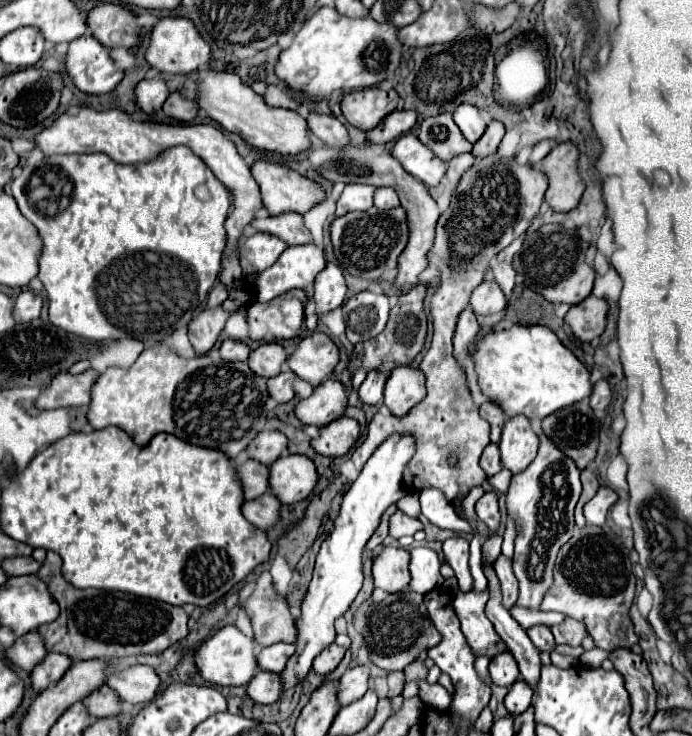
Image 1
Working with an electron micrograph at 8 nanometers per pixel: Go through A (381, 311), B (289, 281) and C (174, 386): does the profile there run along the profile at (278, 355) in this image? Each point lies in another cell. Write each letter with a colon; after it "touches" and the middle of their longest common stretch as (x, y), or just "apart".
A: apart
B: apart
C: touches (254, 372)

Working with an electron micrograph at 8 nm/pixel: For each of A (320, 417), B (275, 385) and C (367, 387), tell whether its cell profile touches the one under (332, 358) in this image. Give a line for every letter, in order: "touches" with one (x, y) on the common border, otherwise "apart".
A: touches (322, 382)
B: touches (291, 370)
C: apart

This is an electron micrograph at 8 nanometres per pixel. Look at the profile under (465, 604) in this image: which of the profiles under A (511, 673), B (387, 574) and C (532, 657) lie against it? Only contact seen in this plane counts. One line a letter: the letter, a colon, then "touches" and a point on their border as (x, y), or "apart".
A: touches (498, 654)
B: apart
C: touches (492, 622)

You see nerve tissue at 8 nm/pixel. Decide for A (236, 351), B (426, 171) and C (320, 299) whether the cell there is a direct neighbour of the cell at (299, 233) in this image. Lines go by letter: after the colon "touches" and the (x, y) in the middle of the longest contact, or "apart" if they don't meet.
A: apart
B: apart
C: apart

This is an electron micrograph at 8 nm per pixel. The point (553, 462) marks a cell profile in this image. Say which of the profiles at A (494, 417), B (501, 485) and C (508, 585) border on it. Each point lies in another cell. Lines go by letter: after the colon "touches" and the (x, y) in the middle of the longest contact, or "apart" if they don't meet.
A: apart
B: touches (509, 483)
C: touches (516, 579)

